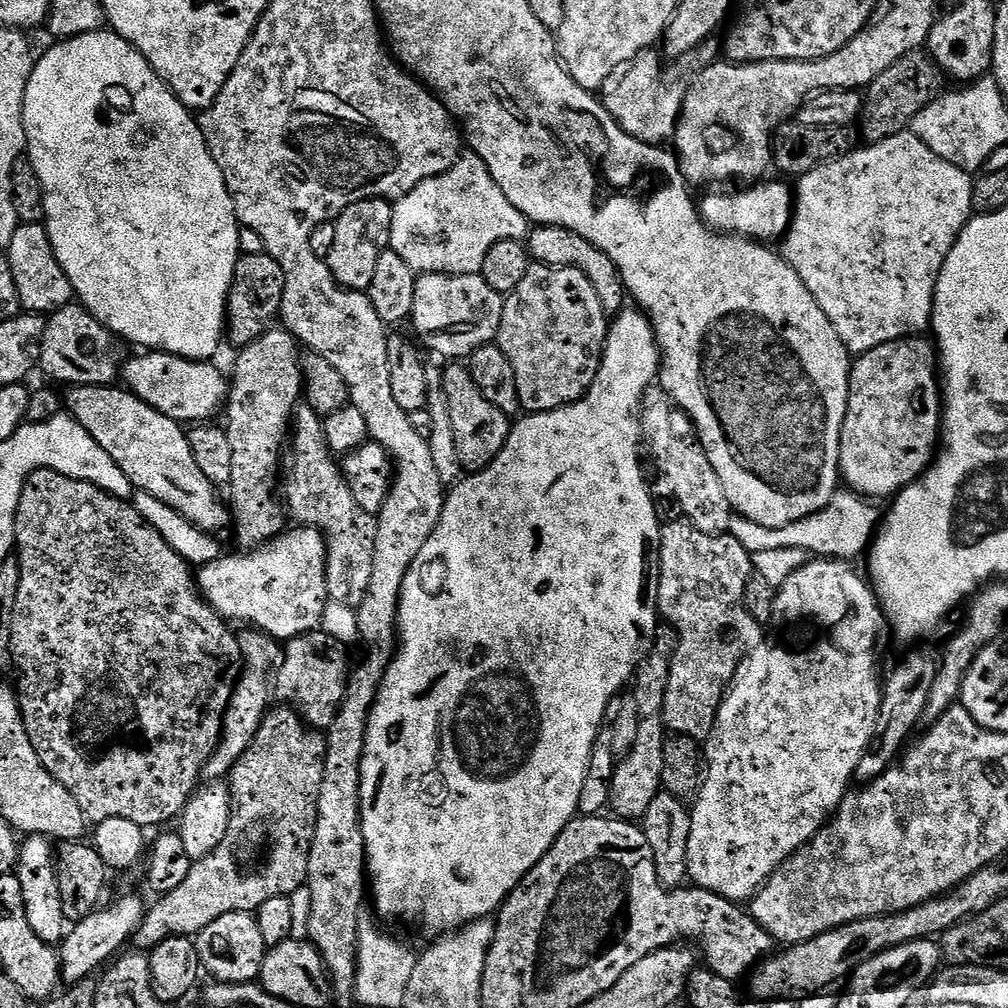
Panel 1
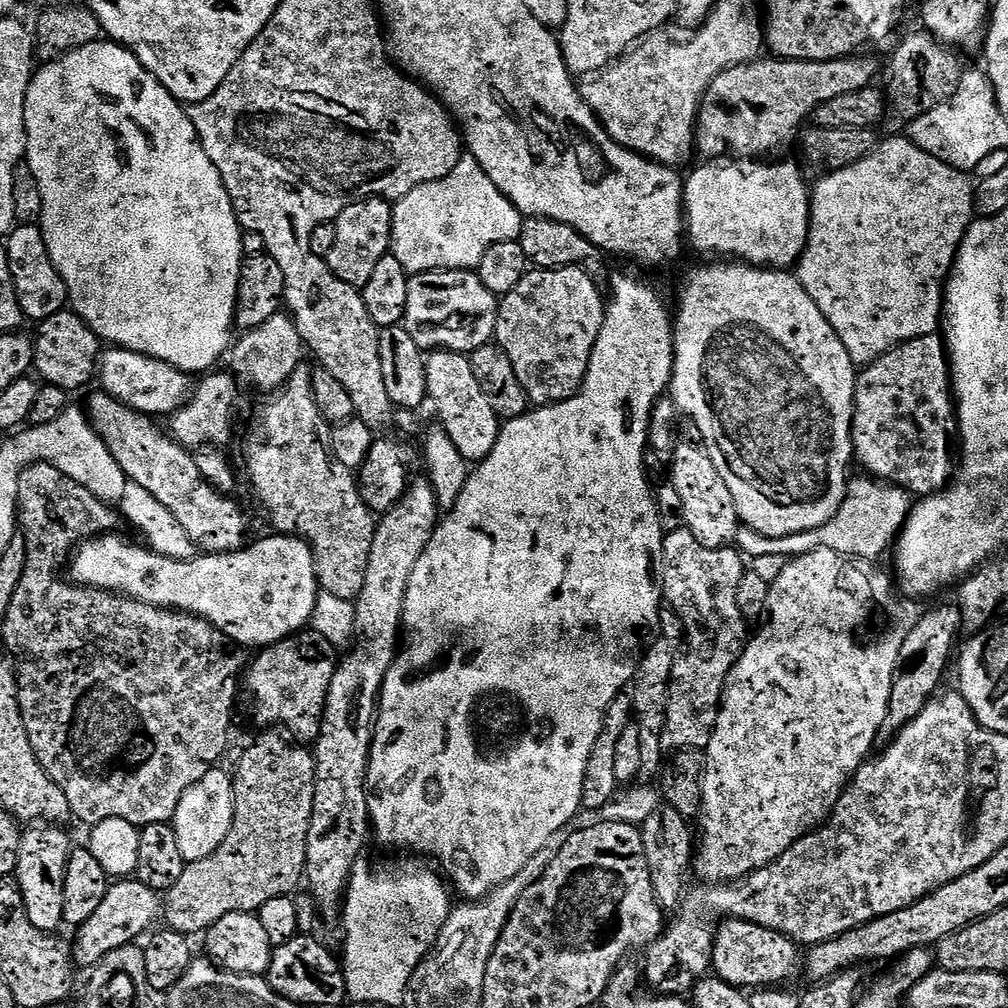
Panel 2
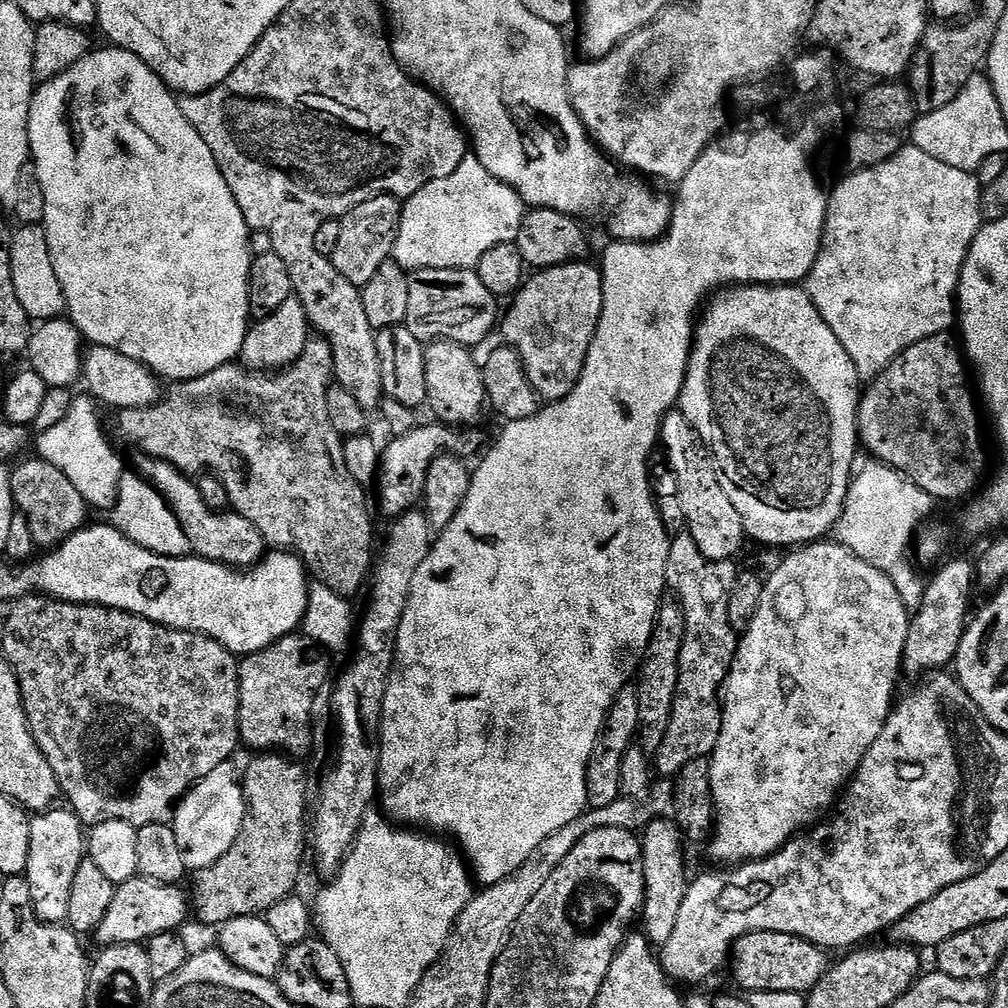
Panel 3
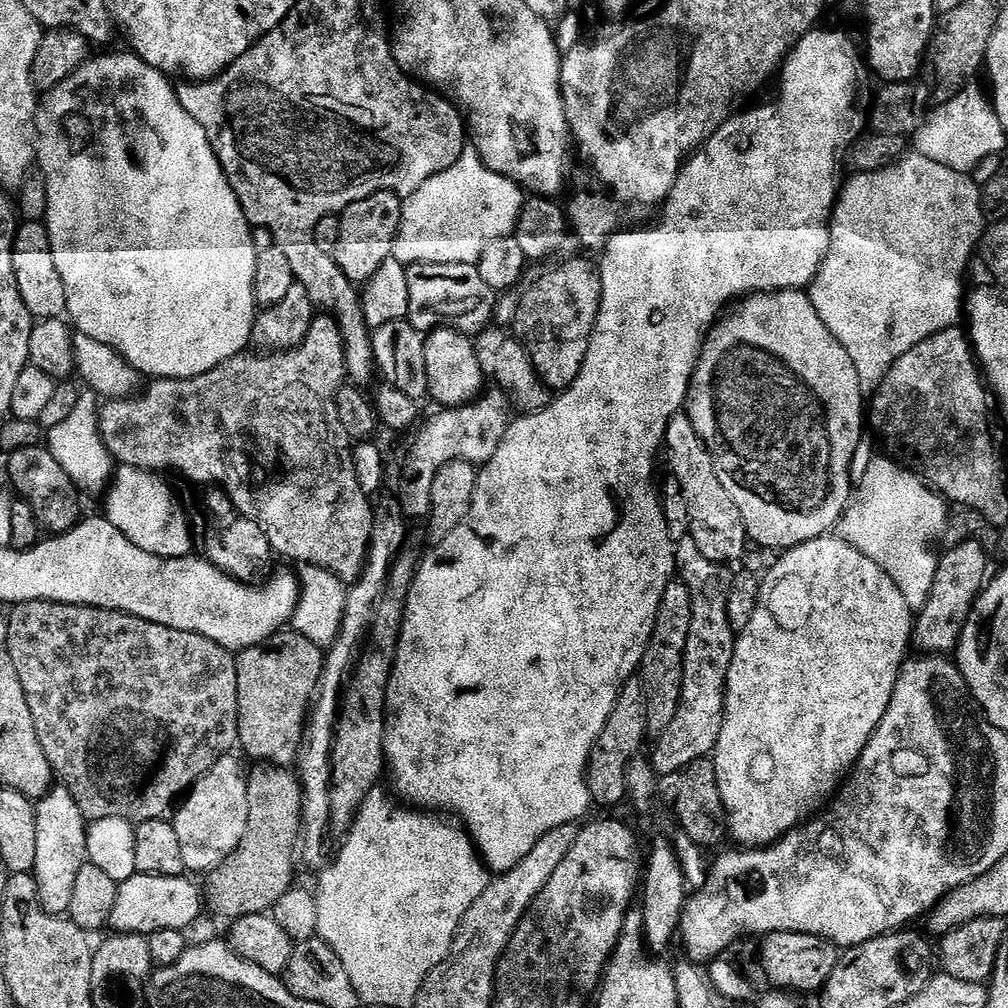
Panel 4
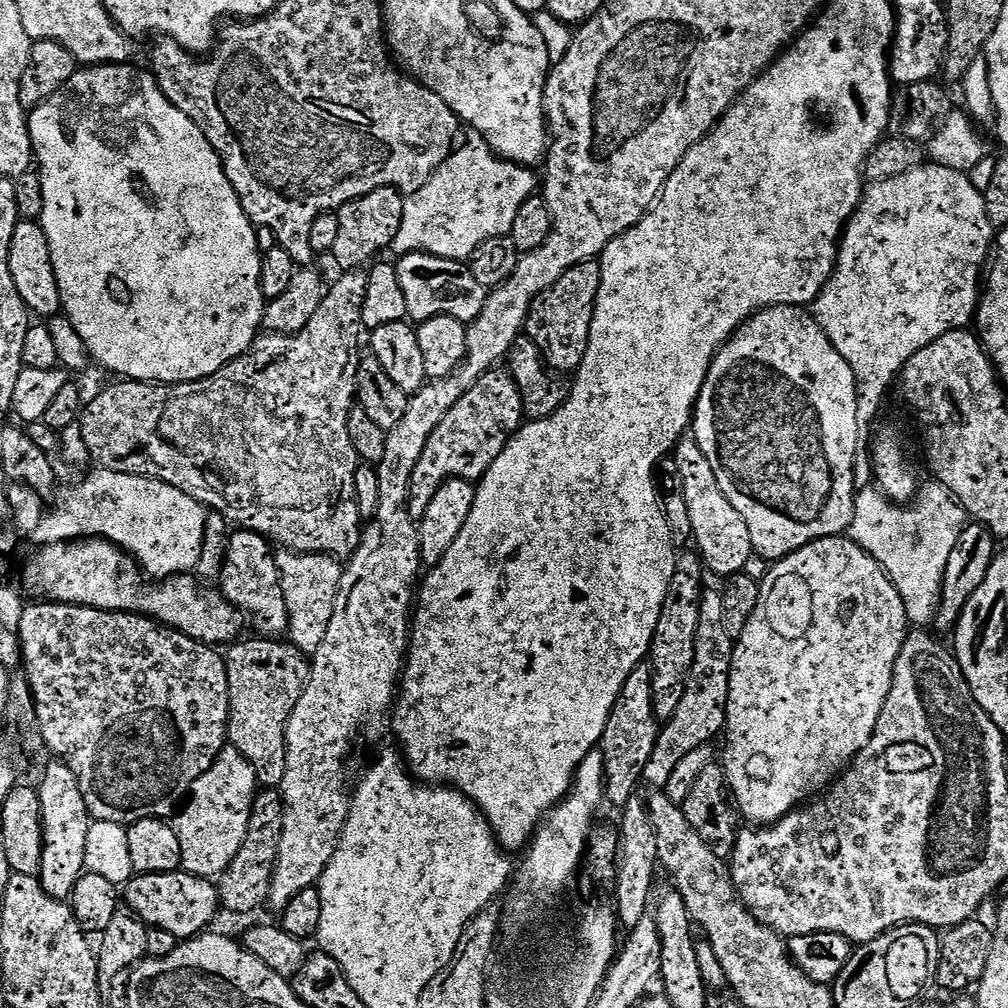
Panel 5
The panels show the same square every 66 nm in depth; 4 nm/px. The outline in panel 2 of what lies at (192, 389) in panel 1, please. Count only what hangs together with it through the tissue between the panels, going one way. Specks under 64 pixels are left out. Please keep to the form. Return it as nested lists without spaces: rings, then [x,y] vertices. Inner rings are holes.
[[[124,348],[107,349],[100,357],[98,365],[98,382],[101,389],[118,398],[124,405],[138,410],[153,418],[171,416],[191,397],[191,377],[161,359],[150,358],[148,355],[138,355],[136,351],[126,351]]]

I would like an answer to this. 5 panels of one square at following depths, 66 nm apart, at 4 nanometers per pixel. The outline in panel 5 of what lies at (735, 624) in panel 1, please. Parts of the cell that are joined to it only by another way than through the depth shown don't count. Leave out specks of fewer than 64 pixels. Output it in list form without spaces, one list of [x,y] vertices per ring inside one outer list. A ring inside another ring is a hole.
[[[705,587],[700,593],[694,660],[688,671],[688,681],[684,687],[682,702],[678,702],[678,710],[674,710],[671,720],[661,727],[660,736],[654,746],[654,754],[650,754],[650,762],[646,762],[644,767],[642,780],[645,785],[665,786],[668,784],[670,774],[674,774],[676,767],[684,763],[691,752],[711,745],[713,743],[711,740],[725,731],[728,723],[730,666],[734,641],[726,634],[726,626],[722,622],[723,597],[724,593],[719,587]]]

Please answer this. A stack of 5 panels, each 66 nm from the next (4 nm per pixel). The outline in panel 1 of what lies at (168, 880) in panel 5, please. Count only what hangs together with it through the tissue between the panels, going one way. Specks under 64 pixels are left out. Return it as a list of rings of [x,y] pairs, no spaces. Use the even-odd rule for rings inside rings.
[[[120,896],[112,905],[101,906],[96,911],[91,912],[85,920],[77,920],[67,929],[66,935],[59,945],[60,954],[60,974],[65,985],[71,986],[80,980],[87,980],[93,974],[99,973],[125,947],[124,943],[131,941],[135,937],[136,929],[144,920],[146,904],[143,904],[136,896]]]

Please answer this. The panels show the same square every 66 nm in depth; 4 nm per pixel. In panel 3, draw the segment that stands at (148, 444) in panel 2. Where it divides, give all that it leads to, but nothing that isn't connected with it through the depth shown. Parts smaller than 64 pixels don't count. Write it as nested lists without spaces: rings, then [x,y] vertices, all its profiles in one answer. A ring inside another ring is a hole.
[[[141,459],[139,471],[164,496],[164,501],[172,507],[182,530],[188,539],[189,549],[202,560],[212,560],[216,564],[226,564],[237,570],[248,570],[265,555],[264,536],[250,522],[250,518],[240,516],[235,510],[215,512],[202,498],[200,485],[187,472],[180,472],[167,460]]]

